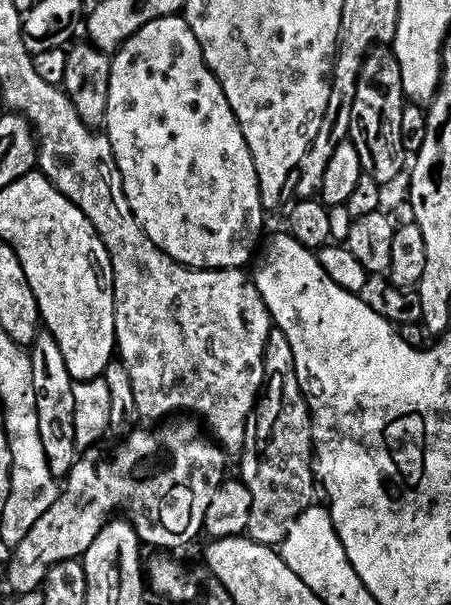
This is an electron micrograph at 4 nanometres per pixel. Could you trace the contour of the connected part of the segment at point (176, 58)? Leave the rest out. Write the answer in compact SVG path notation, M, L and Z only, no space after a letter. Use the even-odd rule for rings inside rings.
M177 16L154 20L154 24L146 24L142 32L130 36L130 40L126 40L126 44L115 51L110 72L110 104L106 133L114 148L118 172L122 172L124 178L126 200L138 224L142 224L142 232L146 232L146 236L154 240L154 244L162 253L170 256L178 264L188 267L189 270L239 270L247 267L248 261L248 265L253 261L262 242L260 233L264 230L264 213L266 213L258 188L258 172L254 168L254 156L250 156L246 136L242 136L242 128L234 116L234 108L230 108L230 100L226 100L226 92L222 92L222 84L216 78L216 74L210 72L204 59L202 44L198 44L198 36L194 36L185 18Z

